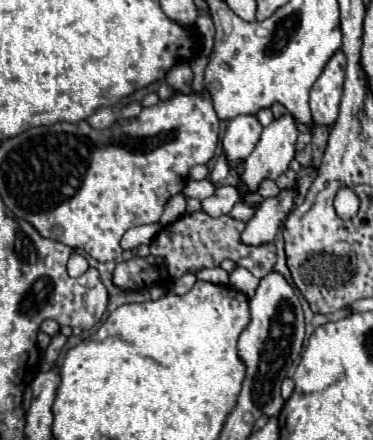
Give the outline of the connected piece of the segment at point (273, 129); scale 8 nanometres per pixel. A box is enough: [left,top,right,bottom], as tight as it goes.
[236,115,296,197]

